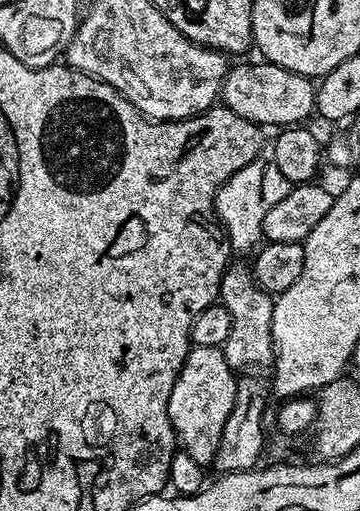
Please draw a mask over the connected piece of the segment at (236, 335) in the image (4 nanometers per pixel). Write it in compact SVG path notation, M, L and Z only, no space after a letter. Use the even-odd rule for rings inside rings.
M229 264L220 280L219 304L230 311L230 335L222 347L226 363L240 375L253 371L271 370L274 365L274 347L272 346L272 320L274 319L274 297L267 293L252 275L247 264Z

